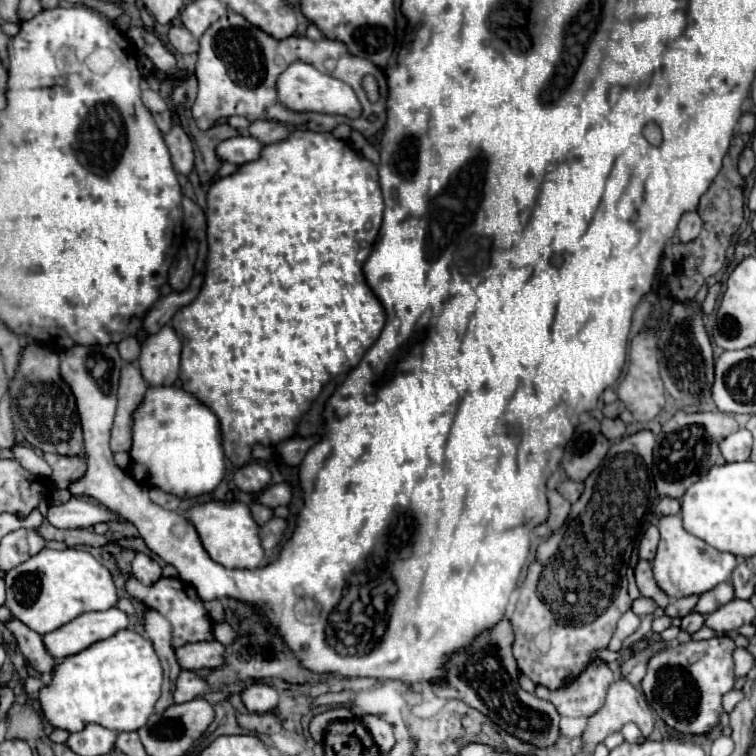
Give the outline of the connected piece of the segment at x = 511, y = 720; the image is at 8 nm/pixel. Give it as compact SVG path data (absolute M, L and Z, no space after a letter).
M504 618L490 632L482 632L474 644L450 658L446 664L446 684L432 684L436 696L446 700L460 700L470 708L476 708L484 716L488 716L498 728L516 736L522 742L534 744L536 748L548 748L556 744L560 736L560 714L548 700L540 700L534 694L522 690L518 686L518 666L512 656L512 632L510 624Z

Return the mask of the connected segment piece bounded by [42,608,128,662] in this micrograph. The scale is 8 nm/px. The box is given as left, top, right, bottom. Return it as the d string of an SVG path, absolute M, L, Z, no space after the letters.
M108 608L104 612L86 612L72 622L42 636L48 654L58 662L70 654L76 654L90 644L112 636L128 626L128 616L118 608Z

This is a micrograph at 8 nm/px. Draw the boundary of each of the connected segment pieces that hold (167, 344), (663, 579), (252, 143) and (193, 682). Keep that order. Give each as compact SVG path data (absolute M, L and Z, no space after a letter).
M164 326L158 334L142 342L140 370L148 384L174 384L180 372L180 340L172 326Z
M664 516L658 522L660 530L660 544L658 552L652 560L652 572L656 578L658 588L668 598L684 598L692 594L704 594L710 588L714 588L720 582L726 582L730 578L730 572L736 566L736 558L728 552L720 552L706 544L704 540L688 534L682 528L680 516Z
M234 136L216 146L216 156L224 162L232 164L246 164L258 158L262 144L252 136Z
M182 670L176 680L176 686L174 686L174 704L194 700L196 696L200 696L204 692L206 692L206 682L198 674Z

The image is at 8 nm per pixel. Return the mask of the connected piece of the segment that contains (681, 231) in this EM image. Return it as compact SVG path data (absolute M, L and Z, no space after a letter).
M688 212L682 216L682 220L678 224L678 238L682 242L692 242L700 234L700 228L702 228L700 216L696 212Z

